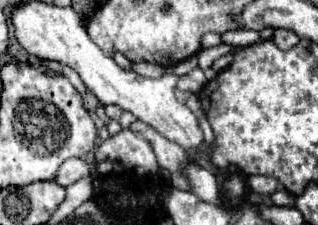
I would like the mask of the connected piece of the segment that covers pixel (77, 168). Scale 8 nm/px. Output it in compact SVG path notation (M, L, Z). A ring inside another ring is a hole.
M67 160L59 168L59 174L57 174L55 182L67 188L67 186L75 184L79 178L83 178L87 172L89 172L89 164L85 160Z

